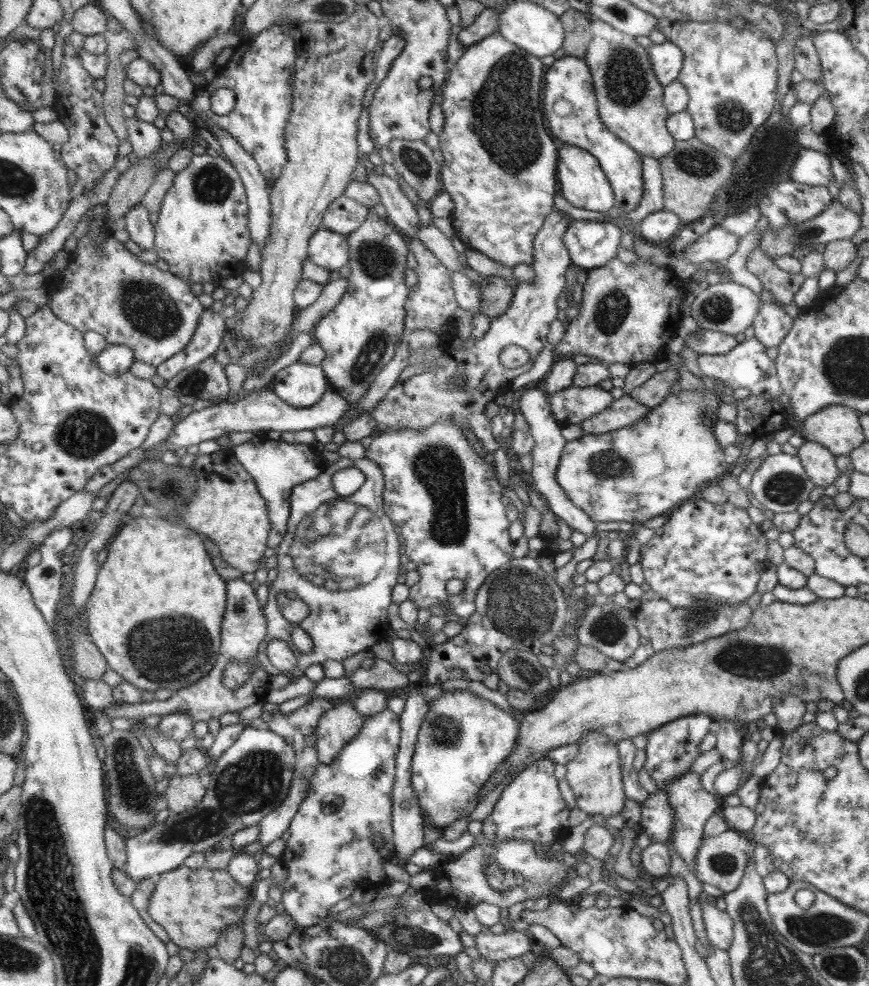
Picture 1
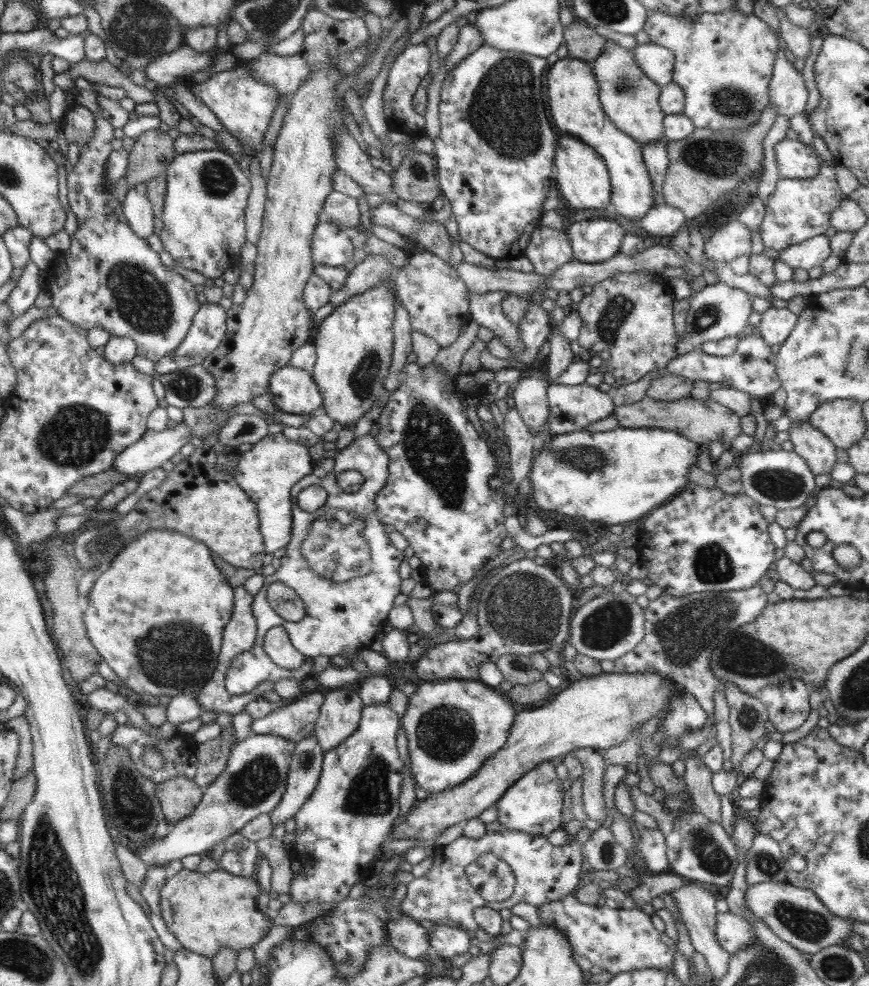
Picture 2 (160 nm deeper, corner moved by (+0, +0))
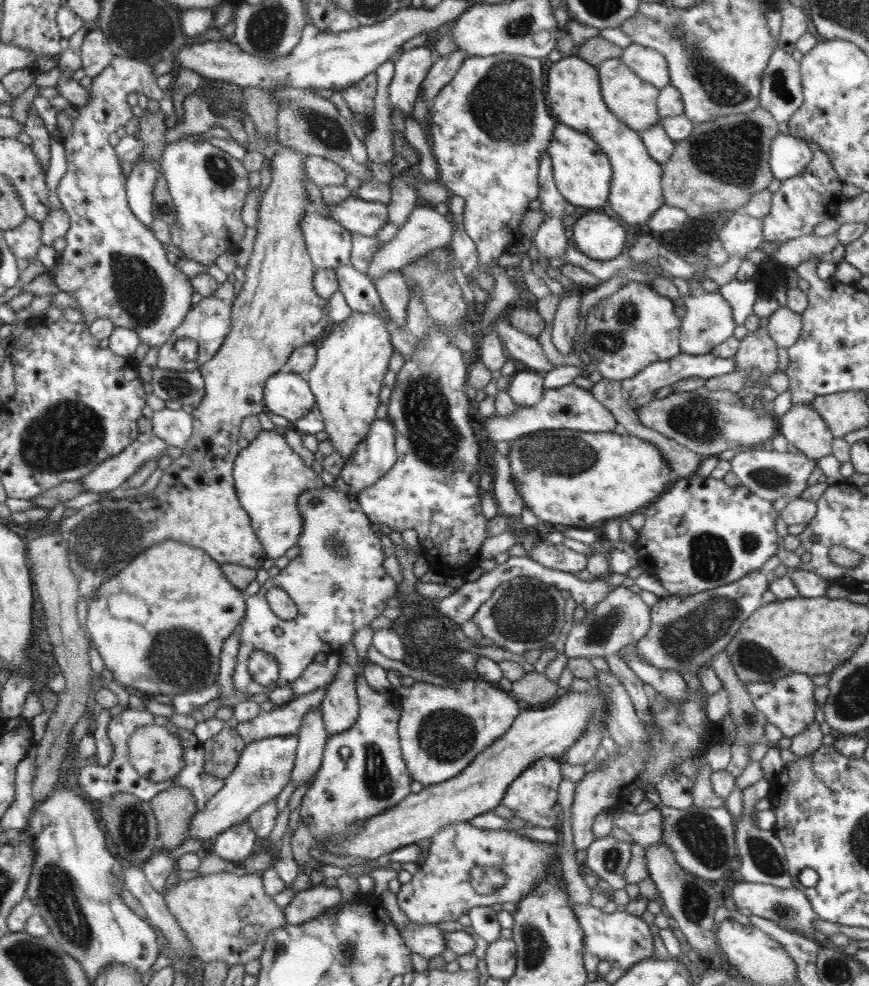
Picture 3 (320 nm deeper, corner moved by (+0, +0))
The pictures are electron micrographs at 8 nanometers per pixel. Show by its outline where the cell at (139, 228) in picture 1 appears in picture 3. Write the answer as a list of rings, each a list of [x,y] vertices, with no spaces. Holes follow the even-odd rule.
[[[137,162],[126,176],[126,194],[130,210],[149,229],[153,218],[153,190],[161,163]]]

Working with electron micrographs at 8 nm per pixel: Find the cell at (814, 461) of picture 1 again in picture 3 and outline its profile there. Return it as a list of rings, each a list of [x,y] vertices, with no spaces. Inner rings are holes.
[[[793,404],[776,420],[778,432],[808,458],[818,461],[831,454],[832,431],[811,404]]]

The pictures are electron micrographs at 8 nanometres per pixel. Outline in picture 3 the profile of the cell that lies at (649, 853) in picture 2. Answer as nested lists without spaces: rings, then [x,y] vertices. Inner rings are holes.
[[[654,807],[643,814],[622,811],[619,815],[614,814],[614,824],[622,830],[626,830],[630,834],[632,841],[640,845],[644,850],[652,845],[663,842],[662,823],[663,816],[658,807]]]

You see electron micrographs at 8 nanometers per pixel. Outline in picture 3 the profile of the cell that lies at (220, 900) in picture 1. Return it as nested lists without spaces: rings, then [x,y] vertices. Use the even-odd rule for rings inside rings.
[[[230,870],[200,875],[191,880],[178,880],[164,895],[169,911],[191,942],[192,952],[204,964],[222,961],[228,967],[232,967],[246,965],[252,960],[259,959],[264,951],[268,933],[287,923],[284,910],[276,905],[272,895],[264,891],[260,875],[242,875],[237,872],[231,873]]]

